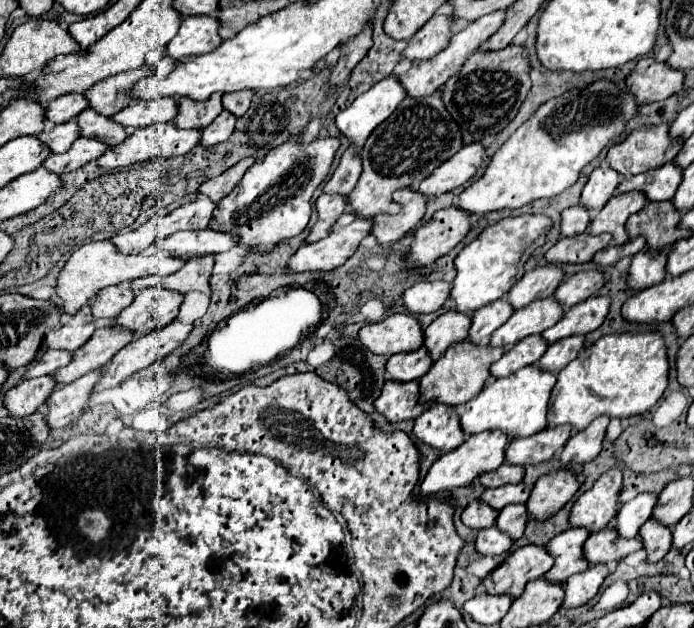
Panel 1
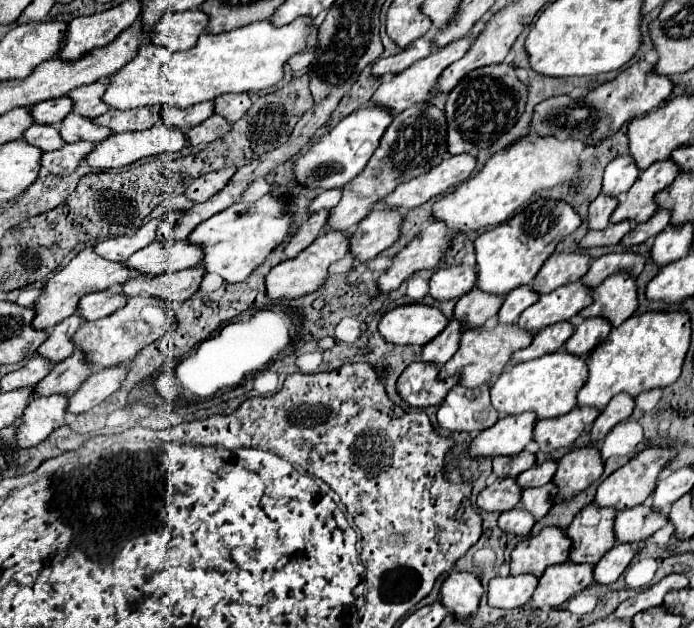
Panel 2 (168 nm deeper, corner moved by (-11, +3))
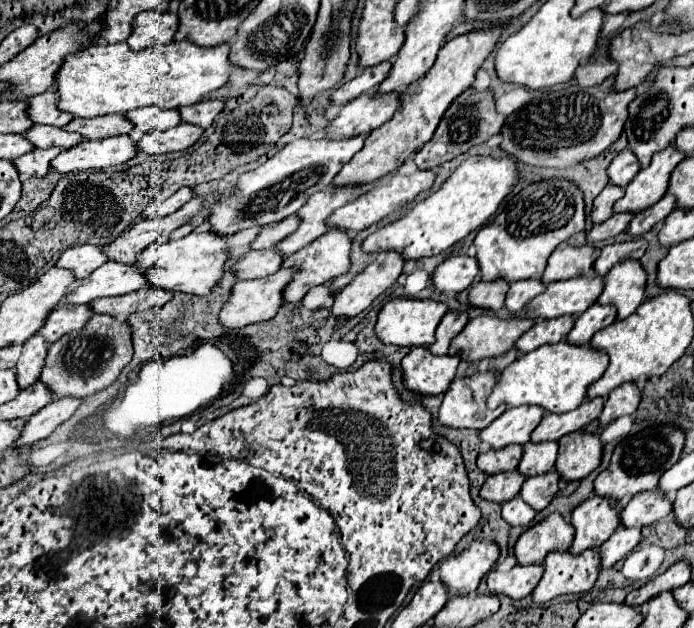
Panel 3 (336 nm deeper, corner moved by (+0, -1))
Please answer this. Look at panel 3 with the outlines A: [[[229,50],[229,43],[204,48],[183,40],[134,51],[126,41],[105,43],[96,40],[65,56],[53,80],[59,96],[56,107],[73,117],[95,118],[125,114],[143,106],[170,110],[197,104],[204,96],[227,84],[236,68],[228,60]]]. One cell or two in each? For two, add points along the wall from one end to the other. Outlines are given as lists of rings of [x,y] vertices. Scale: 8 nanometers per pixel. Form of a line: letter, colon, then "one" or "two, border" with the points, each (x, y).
A: one

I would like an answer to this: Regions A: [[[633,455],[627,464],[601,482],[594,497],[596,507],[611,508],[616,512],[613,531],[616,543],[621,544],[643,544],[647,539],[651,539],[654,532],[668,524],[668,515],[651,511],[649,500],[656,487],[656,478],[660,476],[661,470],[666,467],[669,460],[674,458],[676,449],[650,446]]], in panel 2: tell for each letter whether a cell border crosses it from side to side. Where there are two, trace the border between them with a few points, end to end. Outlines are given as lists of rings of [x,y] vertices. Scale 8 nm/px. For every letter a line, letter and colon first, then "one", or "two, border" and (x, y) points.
A: two, border (648, 501), (646, 500), (639, 505), (627, 507), (616, 513)

